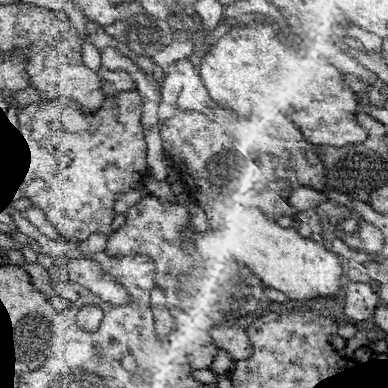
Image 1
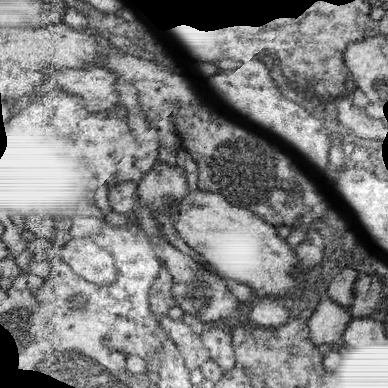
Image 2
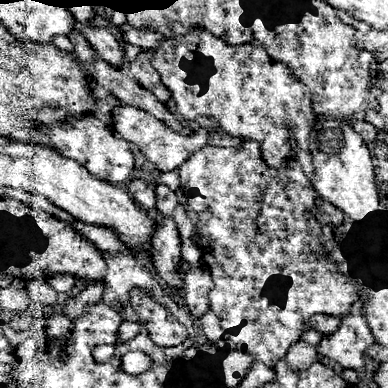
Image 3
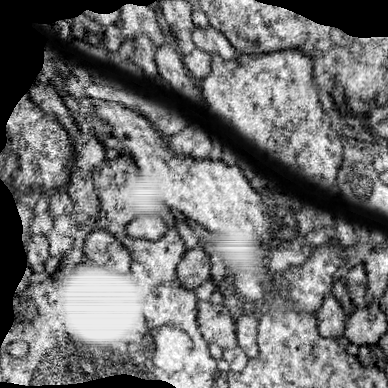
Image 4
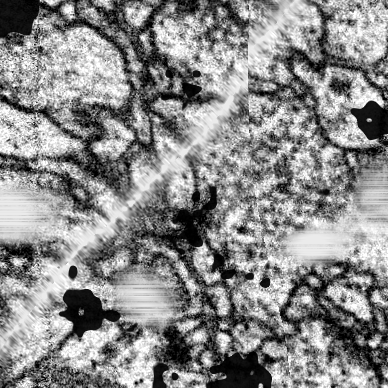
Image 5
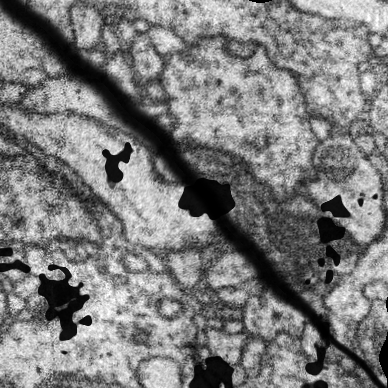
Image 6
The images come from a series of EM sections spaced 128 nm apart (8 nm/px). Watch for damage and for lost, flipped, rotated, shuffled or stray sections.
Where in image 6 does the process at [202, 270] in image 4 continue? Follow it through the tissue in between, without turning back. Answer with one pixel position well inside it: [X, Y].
[185, 263]

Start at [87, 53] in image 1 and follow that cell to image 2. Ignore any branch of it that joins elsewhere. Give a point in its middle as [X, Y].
[73, 18]

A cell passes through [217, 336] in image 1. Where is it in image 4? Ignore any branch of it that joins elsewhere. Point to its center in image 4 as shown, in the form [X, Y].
[246, 328]

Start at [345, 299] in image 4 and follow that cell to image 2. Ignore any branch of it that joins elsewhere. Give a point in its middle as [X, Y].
[341, 289]

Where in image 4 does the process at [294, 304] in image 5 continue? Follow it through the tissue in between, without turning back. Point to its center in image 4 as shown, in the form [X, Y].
[332, 318]

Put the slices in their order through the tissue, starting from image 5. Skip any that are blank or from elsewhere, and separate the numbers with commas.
5, 3, 6, 4, 2, 1

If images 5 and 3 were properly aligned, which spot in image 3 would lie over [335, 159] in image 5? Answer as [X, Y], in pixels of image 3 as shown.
[323, 207]

